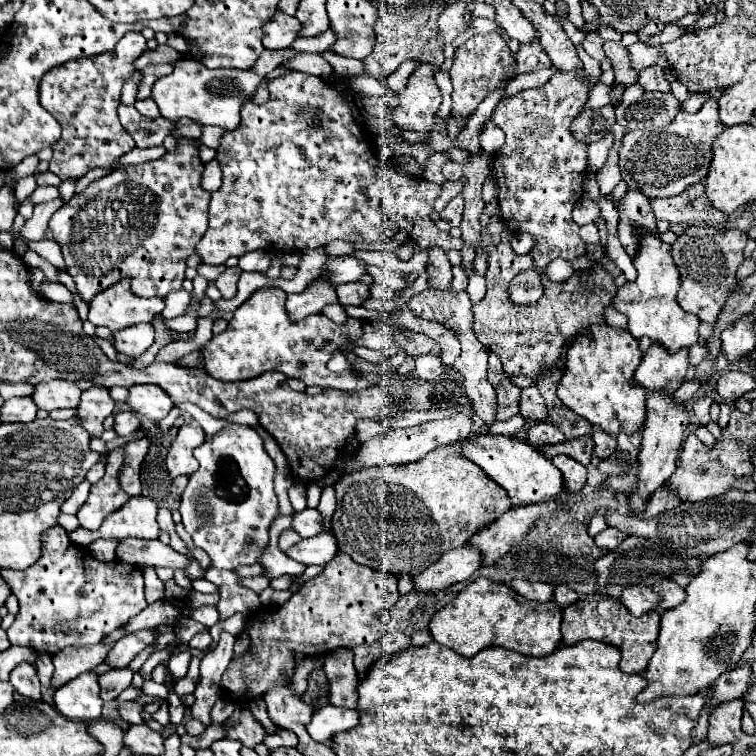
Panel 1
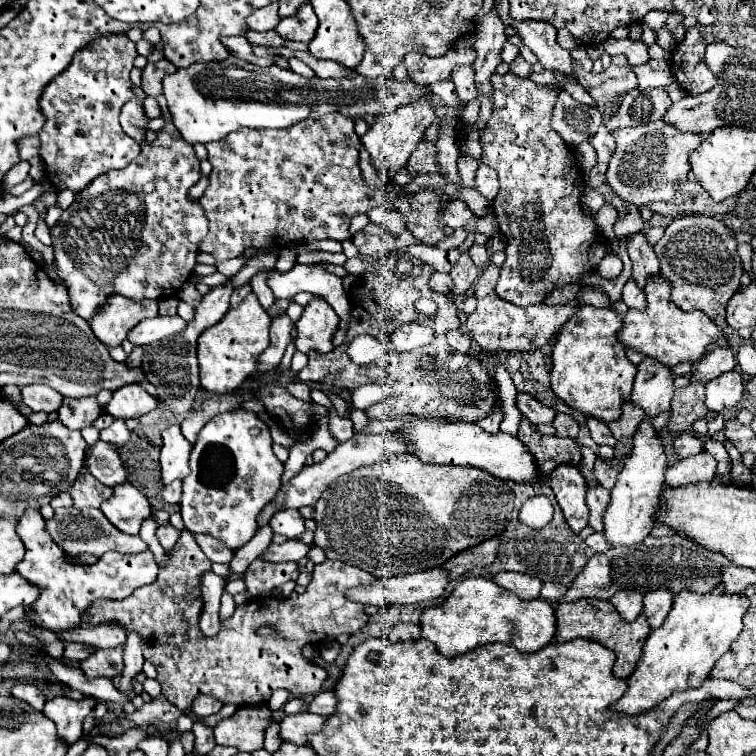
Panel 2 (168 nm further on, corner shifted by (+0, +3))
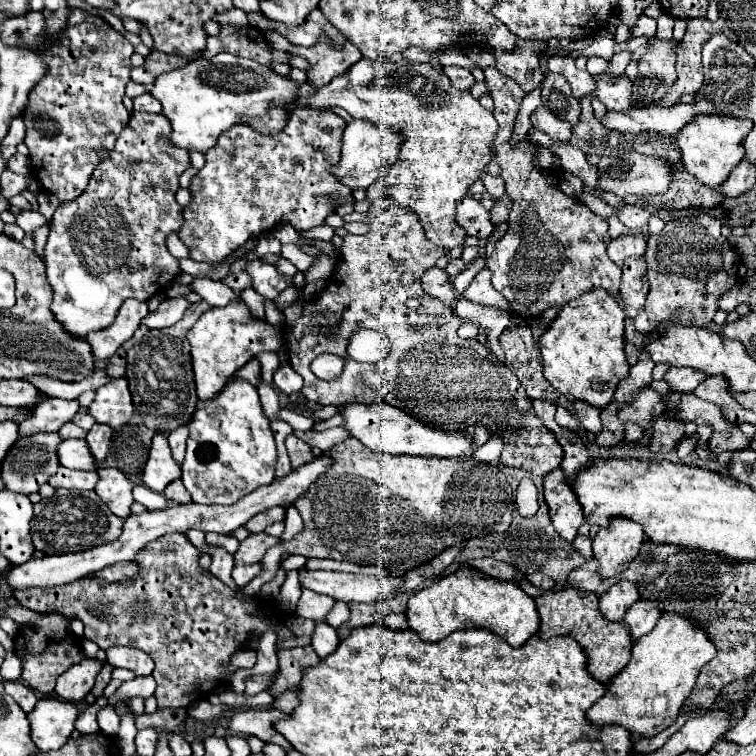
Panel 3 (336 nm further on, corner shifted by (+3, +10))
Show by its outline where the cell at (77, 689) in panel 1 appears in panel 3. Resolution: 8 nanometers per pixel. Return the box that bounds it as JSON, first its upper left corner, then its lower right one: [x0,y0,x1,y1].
[28,697,78,751]

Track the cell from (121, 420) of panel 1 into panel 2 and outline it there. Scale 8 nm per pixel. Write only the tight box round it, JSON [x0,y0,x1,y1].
[101,420,131,446]

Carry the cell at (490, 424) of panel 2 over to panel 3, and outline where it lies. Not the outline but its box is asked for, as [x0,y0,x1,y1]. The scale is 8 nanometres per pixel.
[467,426,490,447]

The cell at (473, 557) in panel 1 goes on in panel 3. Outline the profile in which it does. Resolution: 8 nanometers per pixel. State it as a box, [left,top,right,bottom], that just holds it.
[300,569,402,603]

